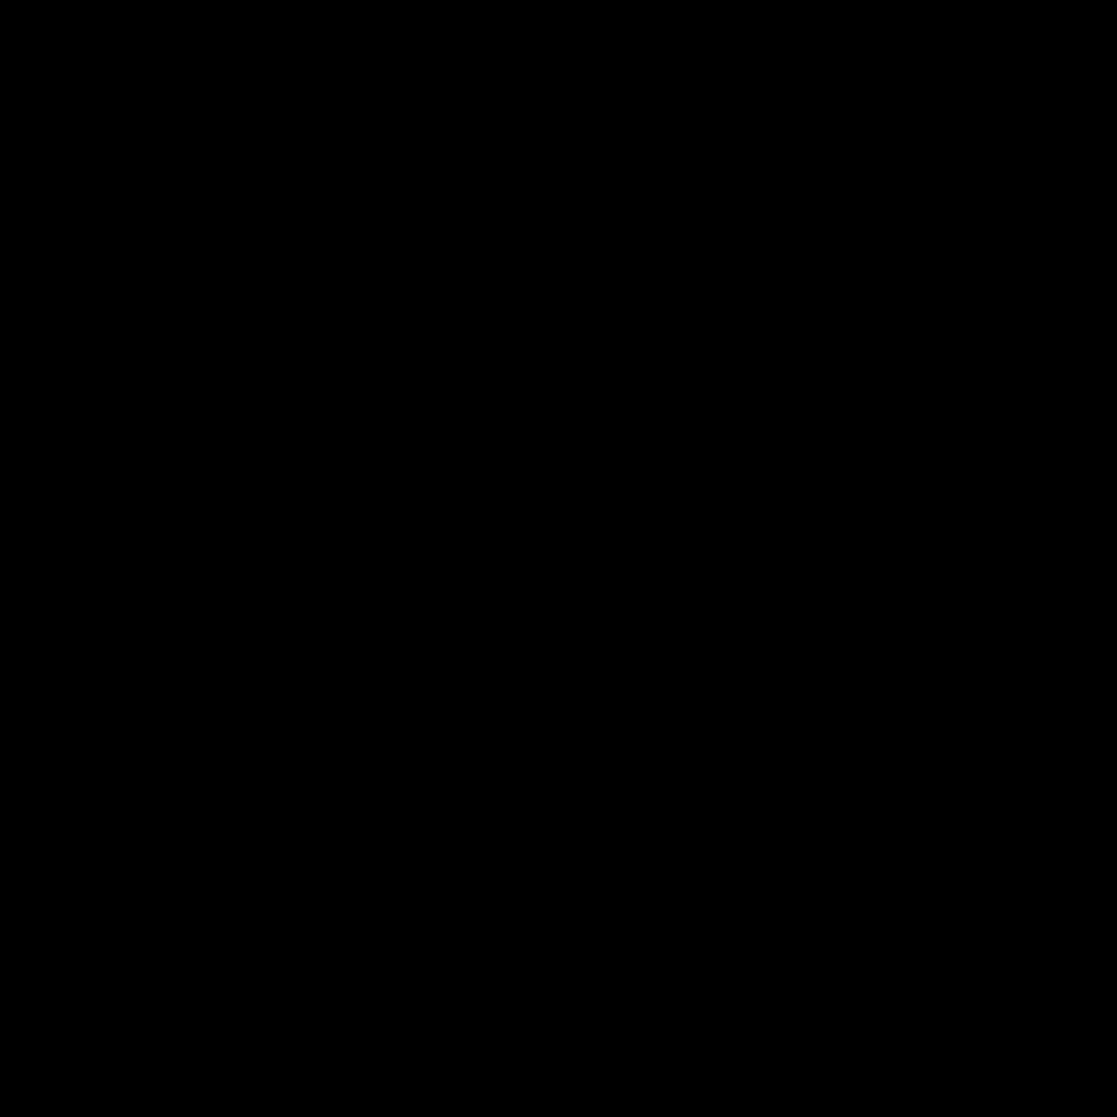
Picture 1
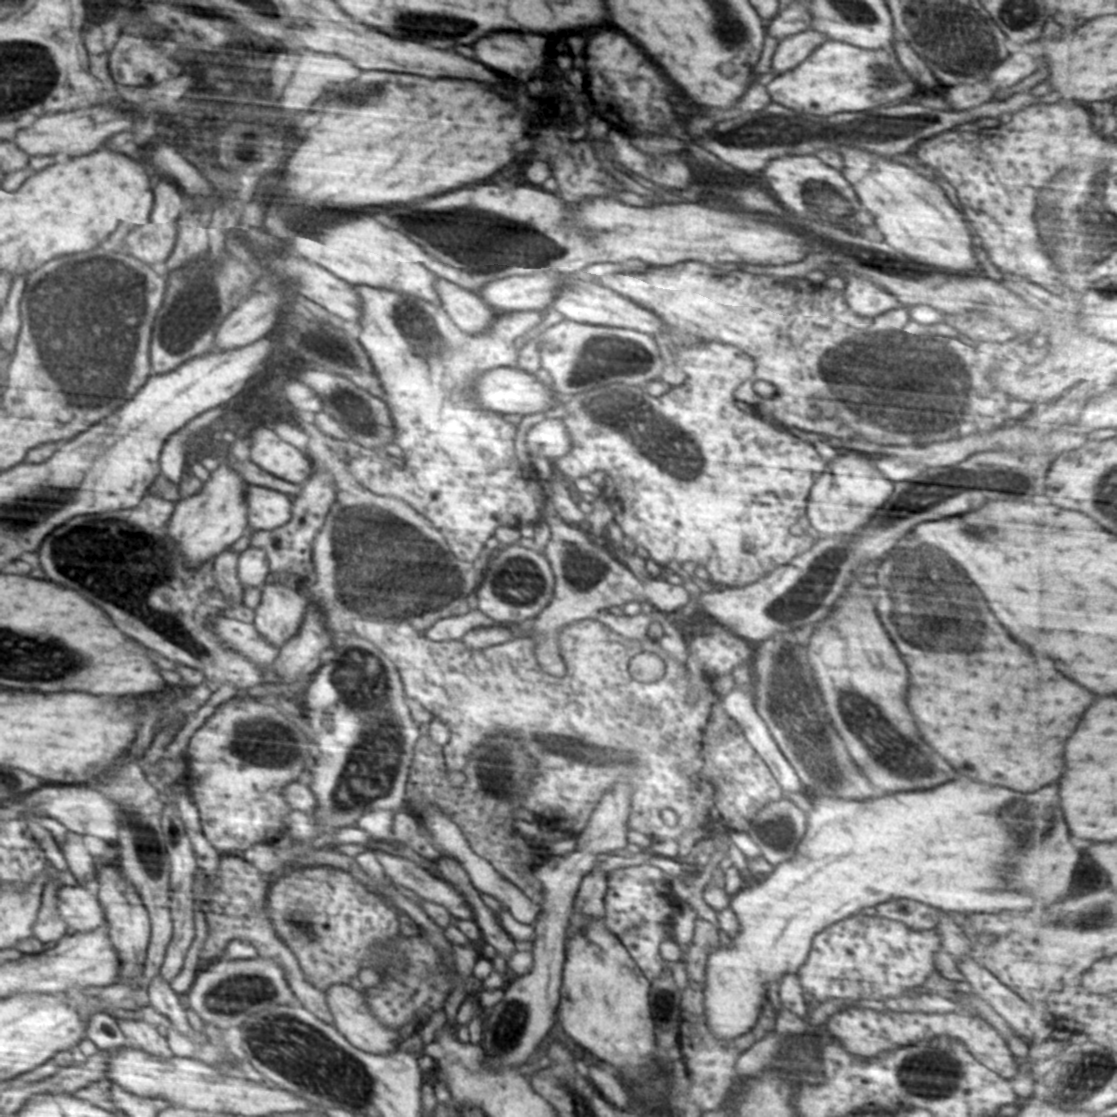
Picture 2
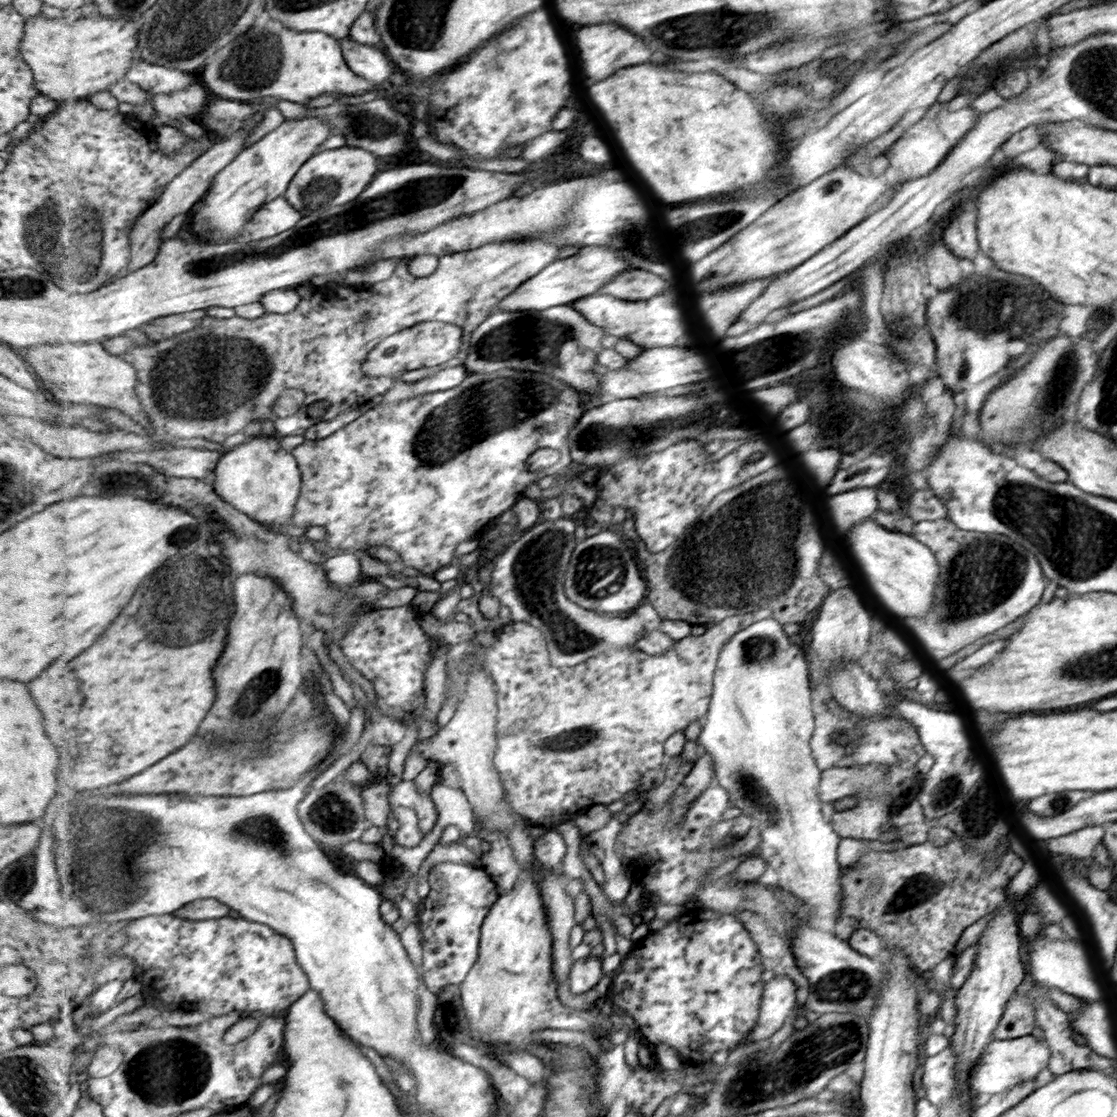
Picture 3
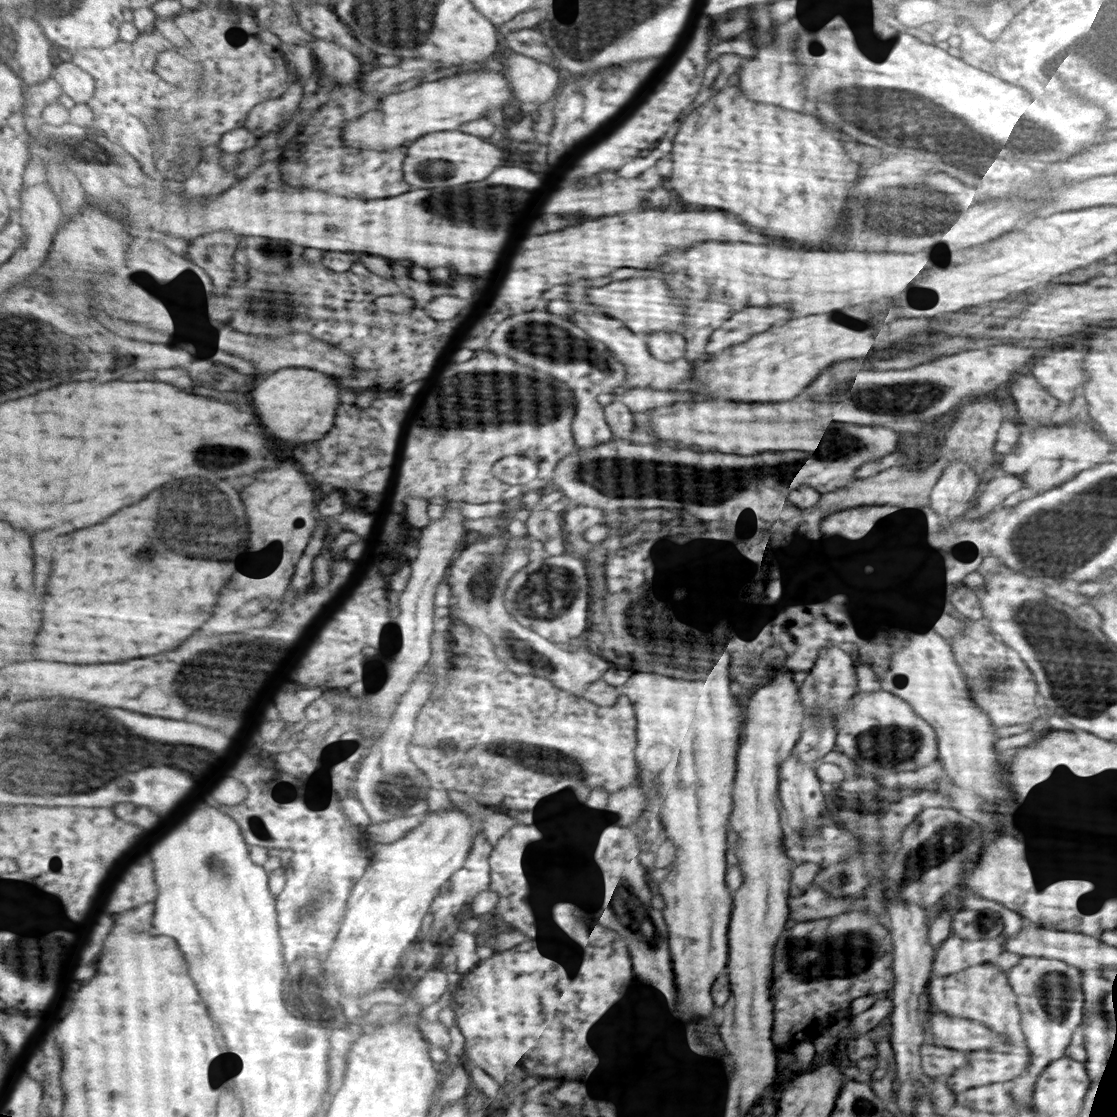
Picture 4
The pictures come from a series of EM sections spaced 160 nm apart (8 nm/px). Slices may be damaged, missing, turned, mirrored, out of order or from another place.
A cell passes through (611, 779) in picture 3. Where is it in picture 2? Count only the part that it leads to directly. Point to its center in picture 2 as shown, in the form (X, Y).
(594, 725)

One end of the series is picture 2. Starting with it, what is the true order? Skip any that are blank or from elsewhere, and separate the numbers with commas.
2, 3, 4

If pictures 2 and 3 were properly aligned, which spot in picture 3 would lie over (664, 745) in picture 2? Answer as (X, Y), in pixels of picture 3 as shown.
(446, 742)

